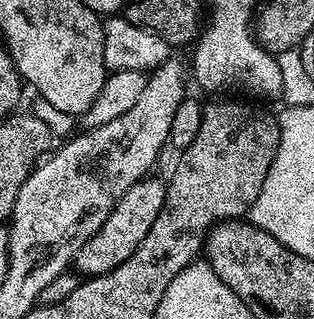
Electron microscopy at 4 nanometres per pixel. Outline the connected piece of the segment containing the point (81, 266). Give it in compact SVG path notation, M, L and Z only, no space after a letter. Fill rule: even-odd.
M152 178L139 179L133 187L126 189L126 193L118 200L110 217L106 217L106 221L102 221L98 233L94 233L94 237L90 237L86 241L86 245L82 245L82 249L78 249L74 267L81 276L91 277L110 273L110 269L122 265L122 261L126 261L126 257L130 257L130 253L134 253L134 249L138 249L138 245L142 245L146 233L150 233L150 225L154 225L158 213L162 213L162 205L168 192L163 178Z

